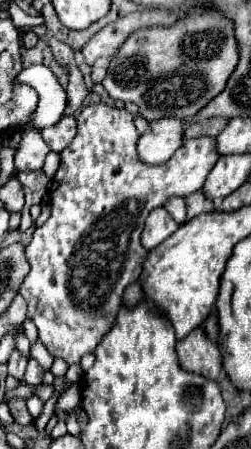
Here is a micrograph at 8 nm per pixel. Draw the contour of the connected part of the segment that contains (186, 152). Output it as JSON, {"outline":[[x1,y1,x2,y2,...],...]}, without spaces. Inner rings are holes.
{"outline":[[93,104,77,116,77,136,59,152,59,168,51,180,51,216,33,232,33,240,27,246,29,274,23,280,19,294,27,300,27,320,39,330,39,340,53,358,63,358,67,364,75,364,83,354,89,354,99,344,99,338,111,328,125,288,135,282,147,258,147,250,141,246,141,230,147,214,161,206,169,196,189,196,203,188,205,178,219,160,217,138,199,136,187,140,165,164,145,164,137,156,139,132,133,126,131,114,123,108,111,108,105,104],[73,298,95,298,91,310,83,310,85,304,77,304]]}

